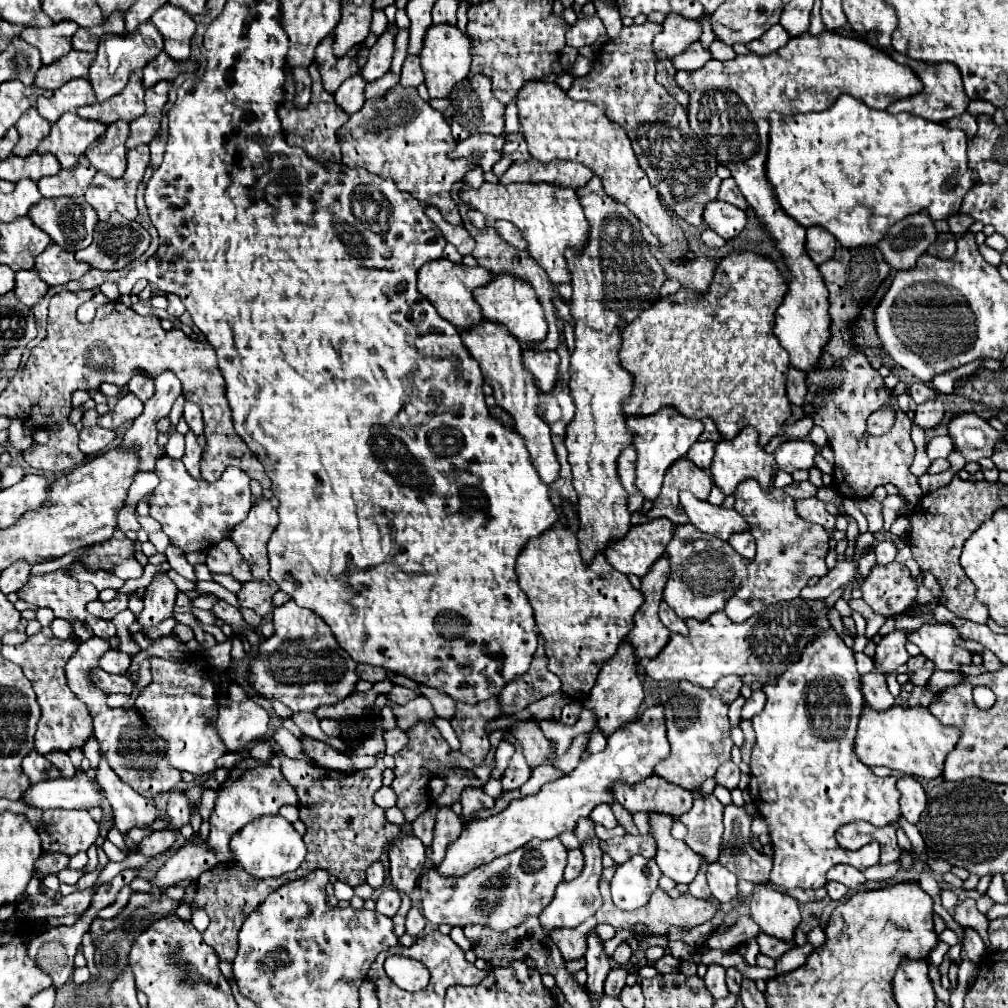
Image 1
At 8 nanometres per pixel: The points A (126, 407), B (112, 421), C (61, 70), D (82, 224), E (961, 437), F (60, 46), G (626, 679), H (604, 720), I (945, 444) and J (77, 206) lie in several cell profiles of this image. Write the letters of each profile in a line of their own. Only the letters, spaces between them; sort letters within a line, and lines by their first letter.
A B
C
D J
E
F
G H
I

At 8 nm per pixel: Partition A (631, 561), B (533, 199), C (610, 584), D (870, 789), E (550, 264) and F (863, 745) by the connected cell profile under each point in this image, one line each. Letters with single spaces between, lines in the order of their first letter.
A
B E
C
D
F

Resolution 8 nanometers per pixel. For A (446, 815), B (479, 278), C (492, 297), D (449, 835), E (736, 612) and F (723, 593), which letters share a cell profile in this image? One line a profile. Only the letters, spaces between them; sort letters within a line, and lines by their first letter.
A D
B
C
E
F

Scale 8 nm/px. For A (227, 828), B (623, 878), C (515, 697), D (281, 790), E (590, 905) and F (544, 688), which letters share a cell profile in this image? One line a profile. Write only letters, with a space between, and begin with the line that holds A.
A D
B
C F
E

